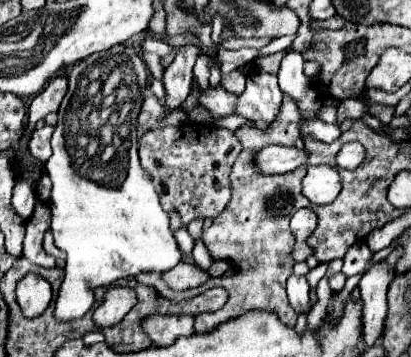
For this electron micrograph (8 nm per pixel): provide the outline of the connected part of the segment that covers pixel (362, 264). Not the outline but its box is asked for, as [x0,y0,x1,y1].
[342,241,373,277]

